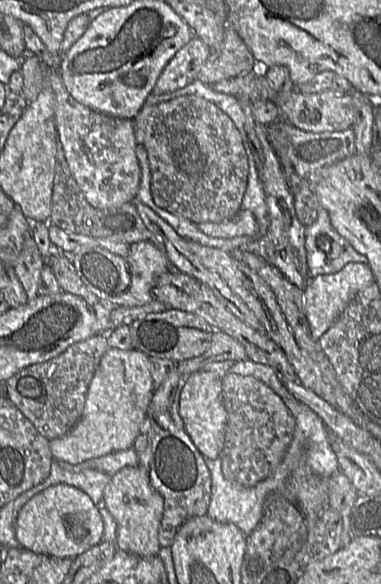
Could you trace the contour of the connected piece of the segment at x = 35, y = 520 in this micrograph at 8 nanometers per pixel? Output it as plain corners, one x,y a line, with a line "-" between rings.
58,484
34,496
21,509
16,521
16,538
21,547
57,558
75,558
103,540
104,522
98,505
84,491

